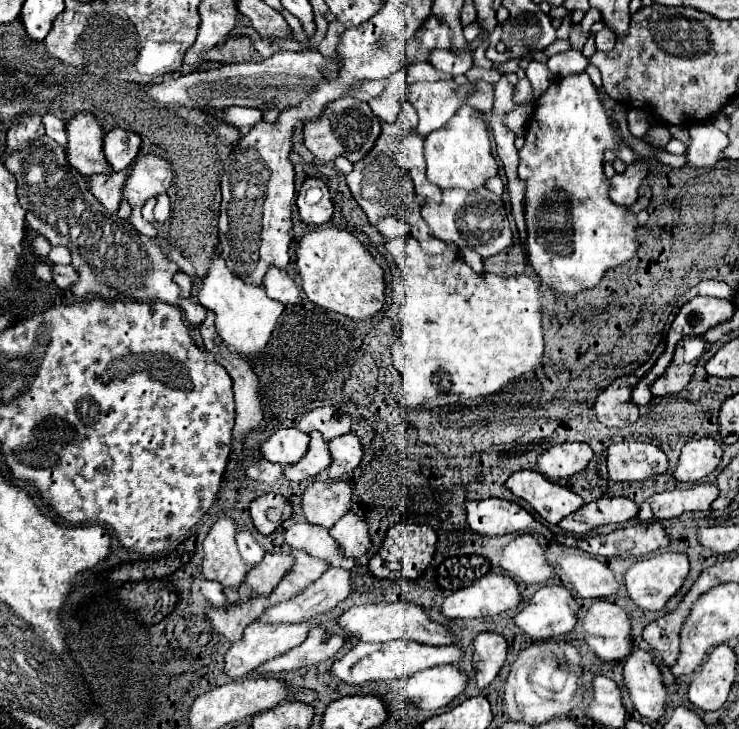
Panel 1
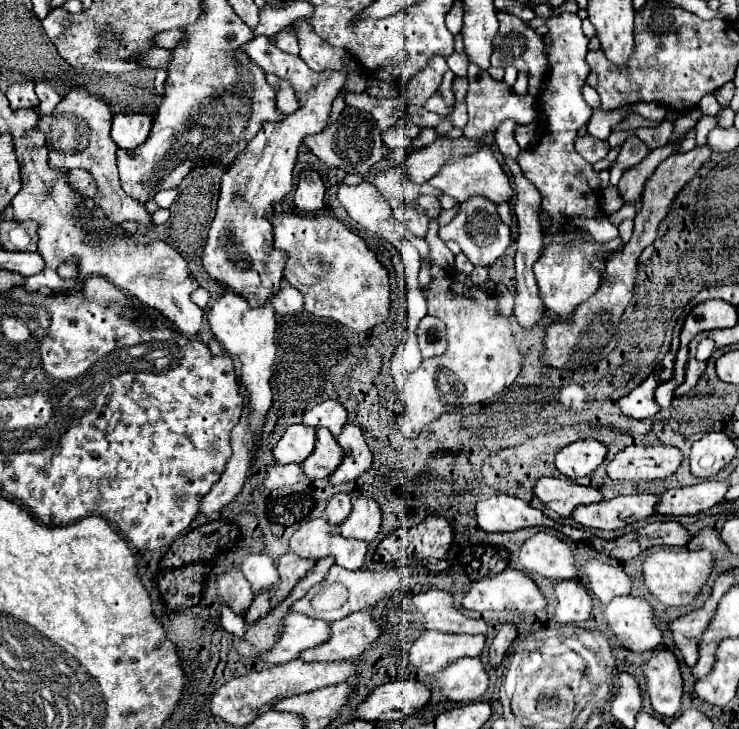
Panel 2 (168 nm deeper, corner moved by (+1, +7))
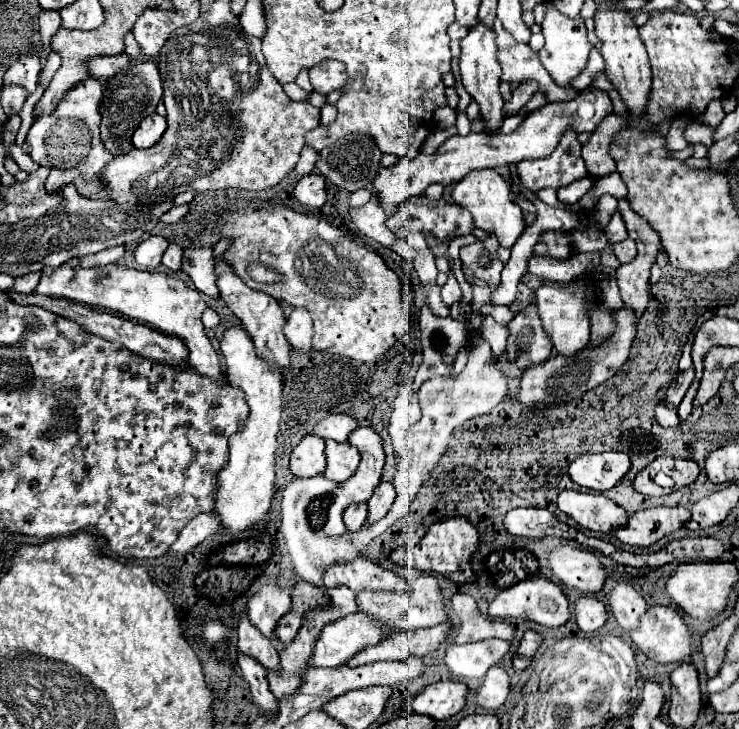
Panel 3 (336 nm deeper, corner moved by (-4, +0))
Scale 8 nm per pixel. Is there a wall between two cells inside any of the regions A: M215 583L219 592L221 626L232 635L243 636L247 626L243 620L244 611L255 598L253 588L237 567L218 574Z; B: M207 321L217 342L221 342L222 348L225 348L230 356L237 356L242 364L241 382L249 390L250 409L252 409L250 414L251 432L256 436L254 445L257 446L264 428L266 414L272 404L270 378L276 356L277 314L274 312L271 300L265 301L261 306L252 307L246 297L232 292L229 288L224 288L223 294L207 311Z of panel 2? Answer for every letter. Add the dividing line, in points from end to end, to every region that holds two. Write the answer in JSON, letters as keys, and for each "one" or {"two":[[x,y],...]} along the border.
{"A":{"two":[[219,597],[231,607],[242,616]]},"B":"one"}

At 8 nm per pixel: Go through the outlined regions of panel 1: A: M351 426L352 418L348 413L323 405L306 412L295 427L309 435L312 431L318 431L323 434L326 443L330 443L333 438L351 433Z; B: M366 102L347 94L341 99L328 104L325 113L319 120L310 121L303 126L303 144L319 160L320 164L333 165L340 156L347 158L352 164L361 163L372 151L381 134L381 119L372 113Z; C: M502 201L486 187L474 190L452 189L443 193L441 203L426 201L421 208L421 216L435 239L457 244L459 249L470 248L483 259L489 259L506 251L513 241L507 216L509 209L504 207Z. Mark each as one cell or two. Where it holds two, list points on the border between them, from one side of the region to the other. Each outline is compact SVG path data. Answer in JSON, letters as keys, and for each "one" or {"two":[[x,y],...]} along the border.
{"A":"one","B":"one","C":"one"}

